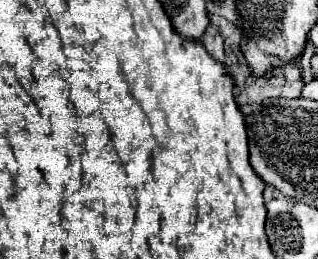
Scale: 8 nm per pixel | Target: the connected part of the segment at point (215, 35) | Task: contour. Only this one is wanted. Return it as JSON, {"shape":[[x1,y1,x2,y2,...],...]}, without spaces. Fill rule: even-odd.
{"shape":[[210,23,200,41,204,43,206,51,208,51,214,59,218,59,218,61,224,63,224,39,222,39,222,35,220,35,220,31,218,31,216,25]]}

